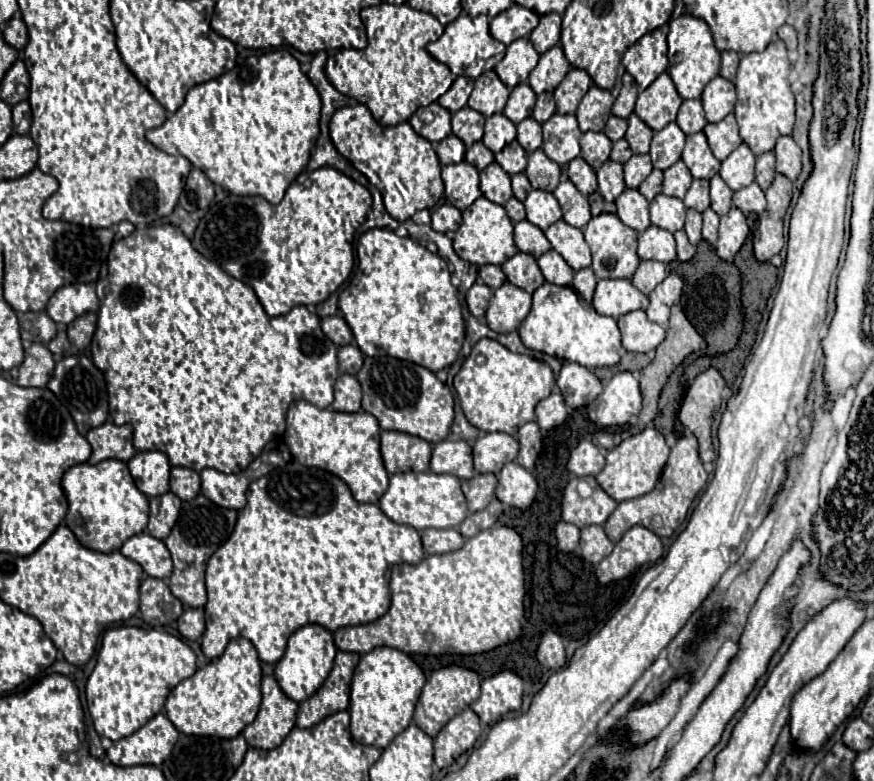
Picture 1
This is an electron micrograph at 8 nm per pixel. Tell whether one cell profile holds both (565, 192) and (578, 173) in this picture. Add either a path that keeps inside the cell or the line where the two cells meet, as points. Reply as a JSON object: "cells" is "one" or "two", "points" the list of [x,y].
{"cells":"two","points":[[566,178],[573,182],[573,184],[577,187],[577,190],[579,190],[579,192],[581,192],[583,196],[588,197]]}

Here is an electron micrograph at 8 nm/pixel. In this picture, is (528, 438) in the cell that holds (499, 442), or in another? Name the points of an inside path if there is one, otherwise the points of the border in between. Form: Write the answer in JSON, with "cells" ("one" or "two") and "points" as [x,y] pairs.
{"cells":"two","points":[[516,437],[518,443],[520,444],[520,450],[518,456],[516,457],[516,461]]}

